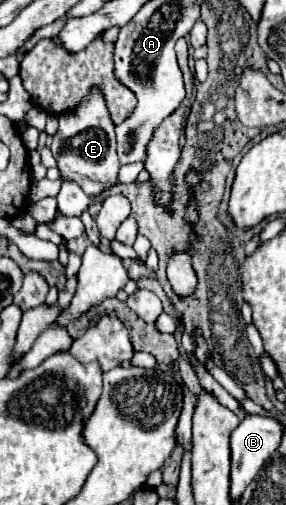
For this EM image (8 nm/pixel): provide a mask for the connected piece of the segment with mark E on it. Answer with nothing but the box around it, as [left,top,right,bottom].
[27,87,119,209]

